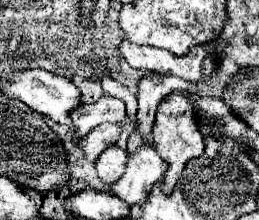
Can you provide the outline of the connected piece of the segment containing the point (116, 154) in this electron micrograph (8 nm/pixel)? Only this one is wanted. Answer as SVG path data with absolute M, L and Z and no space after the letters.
M110 146L106 148L100 158L96 160L96 170L98 170L98 178L104 184L112 184L116 182L122 174L124 174L124 166L126 166L126 152L118 146Z

